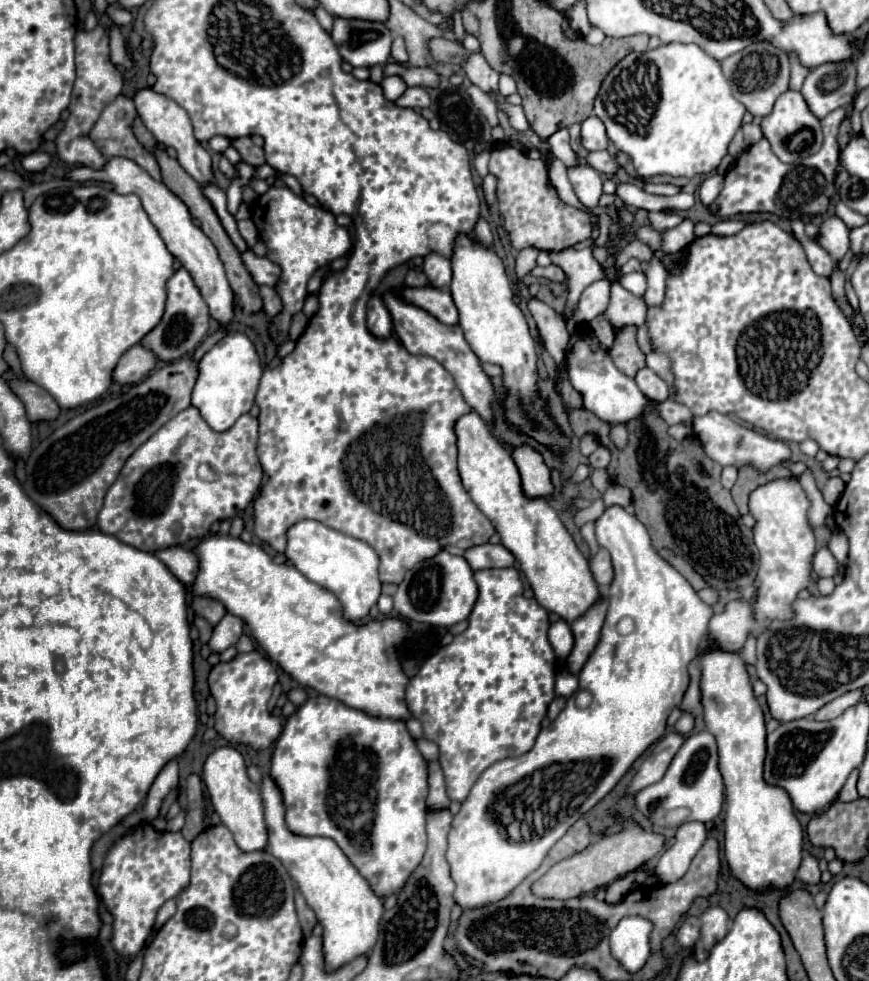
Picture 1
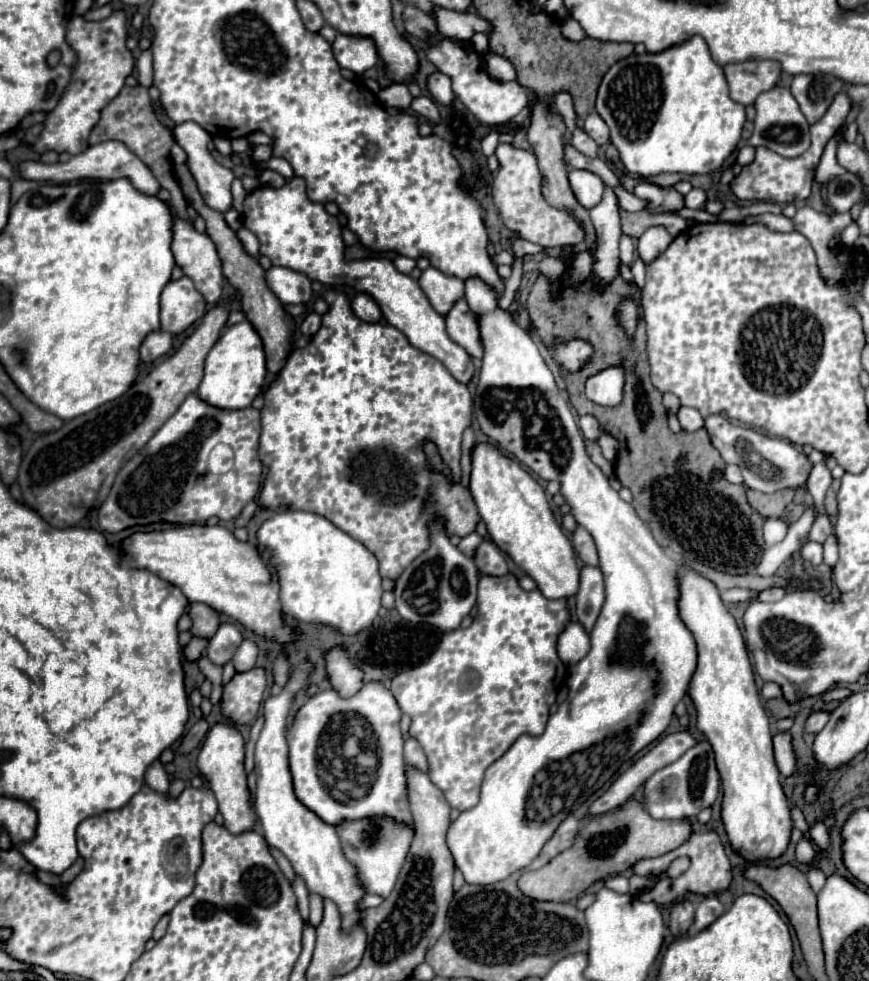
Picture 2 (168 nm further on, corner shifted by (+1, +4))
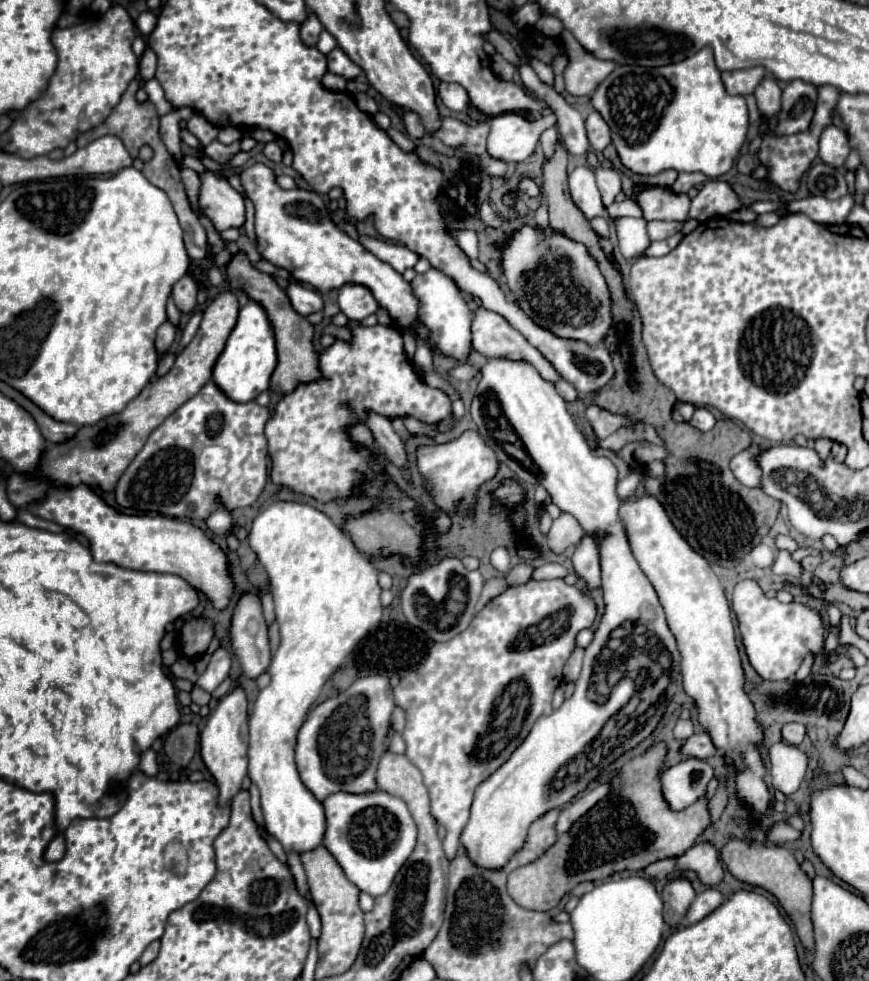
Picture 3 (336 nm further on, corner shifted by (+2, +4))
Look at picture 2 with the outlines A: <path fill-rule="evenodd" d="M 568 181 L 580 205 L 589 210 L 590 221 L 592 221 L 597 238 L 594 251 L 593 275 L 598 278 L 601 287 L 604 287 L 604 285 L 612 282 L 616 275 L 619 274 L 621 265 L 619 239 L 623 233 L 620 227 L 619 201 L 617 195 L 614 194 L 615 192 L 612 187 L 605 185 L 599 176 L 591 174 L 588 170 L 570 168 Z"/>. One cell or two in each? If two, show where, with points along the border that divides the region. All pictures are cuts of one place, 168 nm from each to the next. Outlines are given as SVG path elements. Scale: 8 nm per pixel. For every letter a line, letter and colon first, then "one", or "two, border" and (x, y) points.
A: two, border (605, 185), (601, 199), (589, 211)

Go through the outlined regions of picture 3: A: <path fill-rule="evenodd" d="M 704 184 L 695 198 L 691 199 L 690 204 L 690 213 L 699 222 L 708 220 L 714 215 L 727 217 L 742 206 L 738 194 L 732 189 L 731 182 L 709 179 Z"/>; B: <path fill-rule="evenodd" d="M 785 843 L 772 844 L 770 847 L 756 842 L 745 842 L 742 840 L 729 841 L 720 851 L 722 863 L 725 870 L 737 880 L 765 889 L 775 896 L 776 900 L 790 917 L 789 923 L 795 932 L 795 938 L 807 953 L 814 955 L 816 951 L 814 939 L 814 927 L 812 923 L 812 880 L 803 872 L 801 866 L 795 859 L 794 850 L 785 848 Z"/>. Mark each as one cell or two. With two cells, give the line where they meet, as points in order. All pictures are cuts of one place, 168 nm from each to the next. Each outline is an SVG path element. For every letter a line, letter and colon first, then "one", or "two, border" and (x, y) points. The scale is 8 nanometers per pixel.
A: one
B: one

